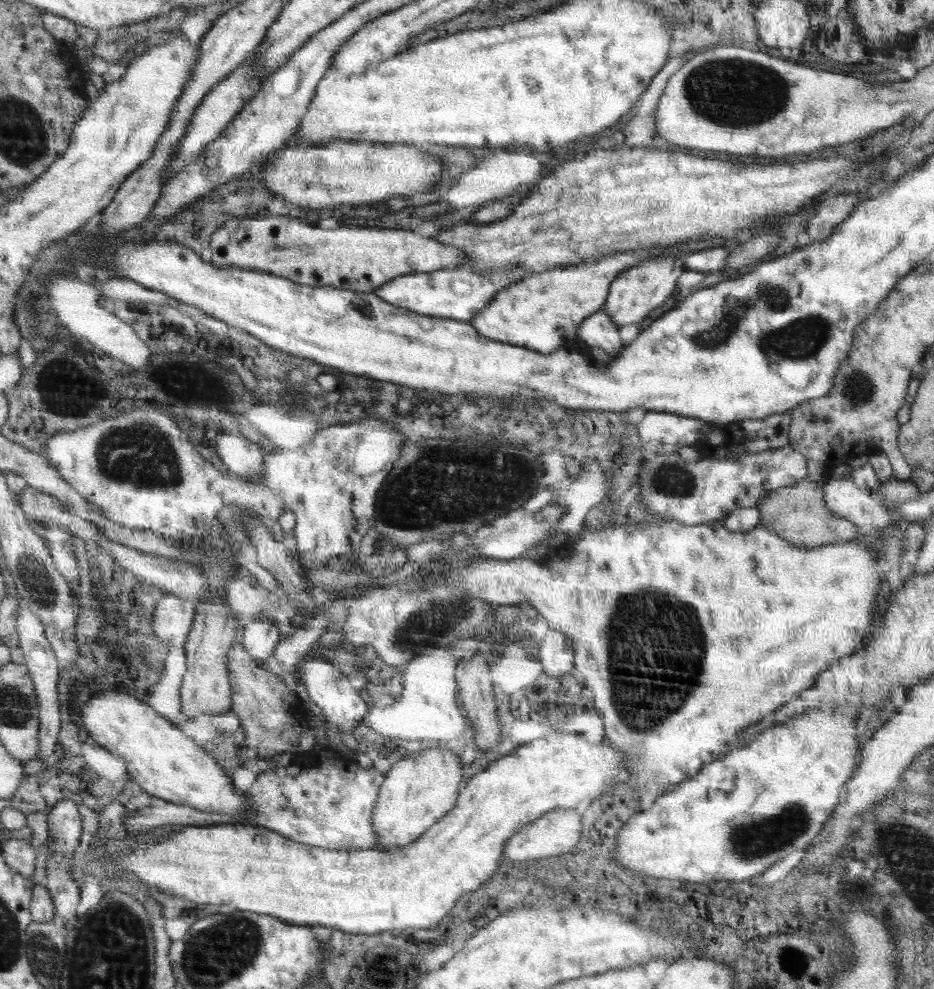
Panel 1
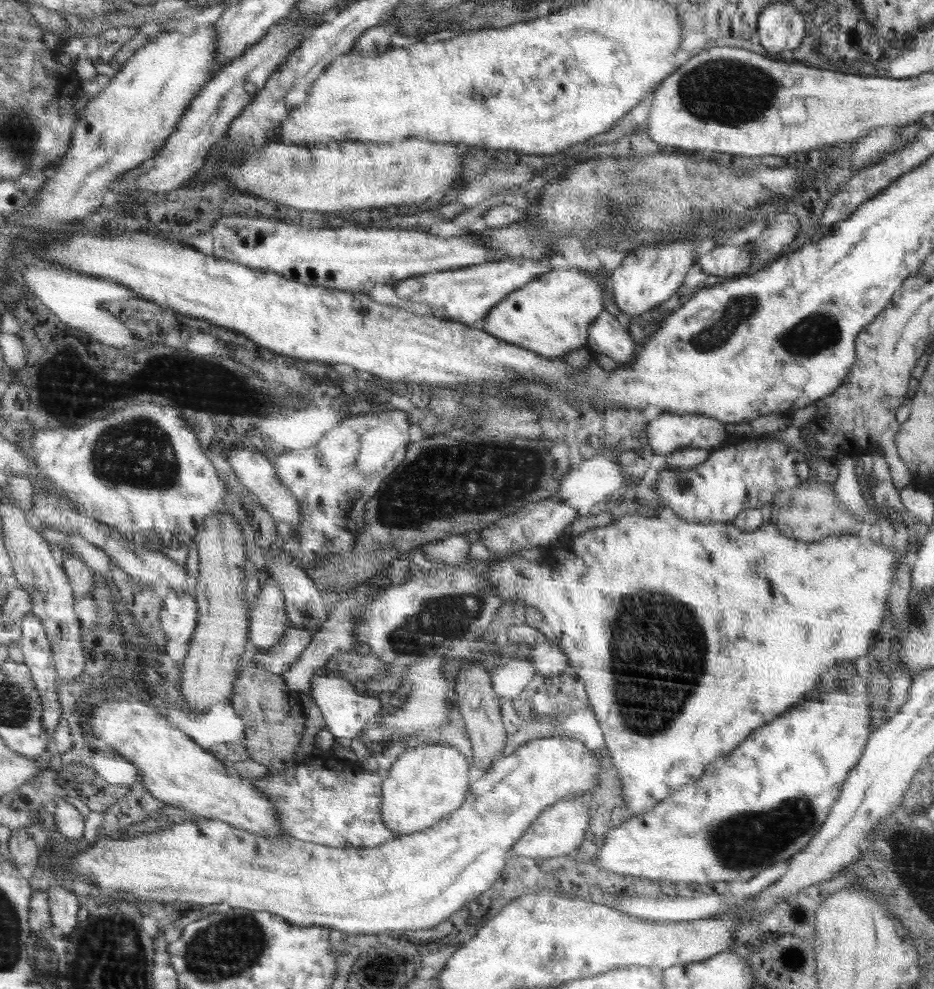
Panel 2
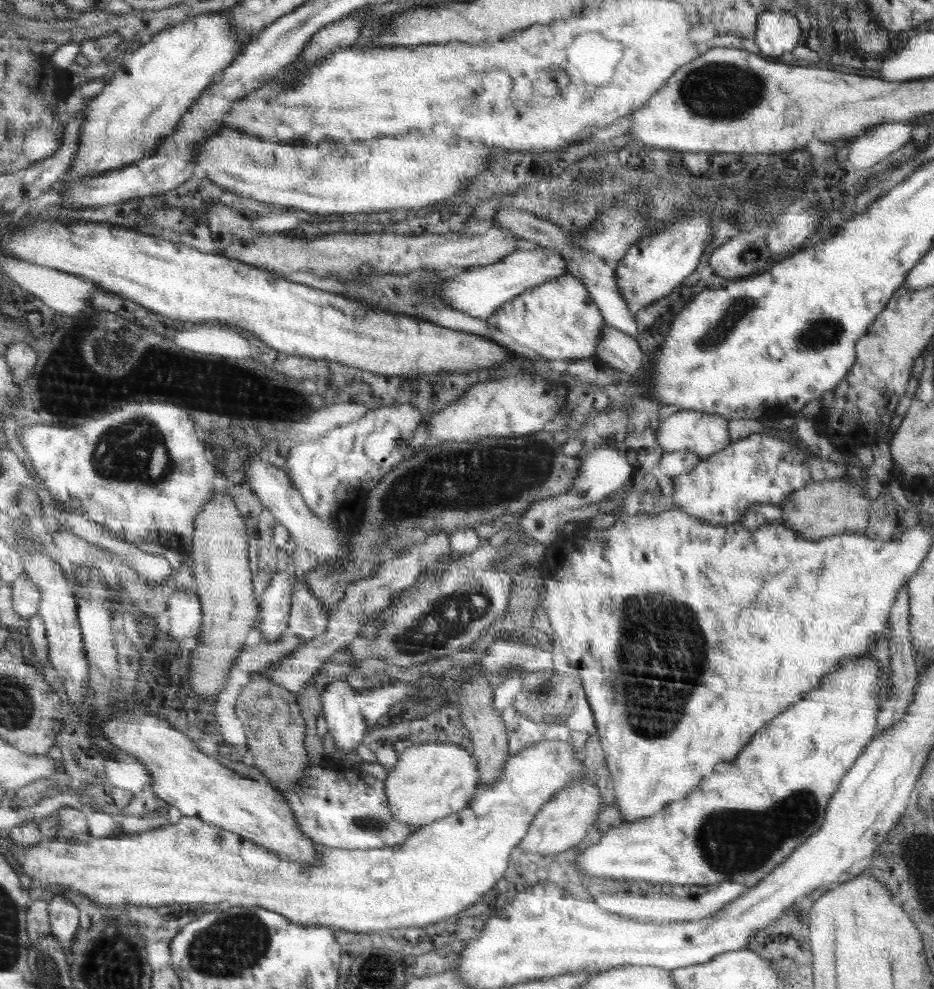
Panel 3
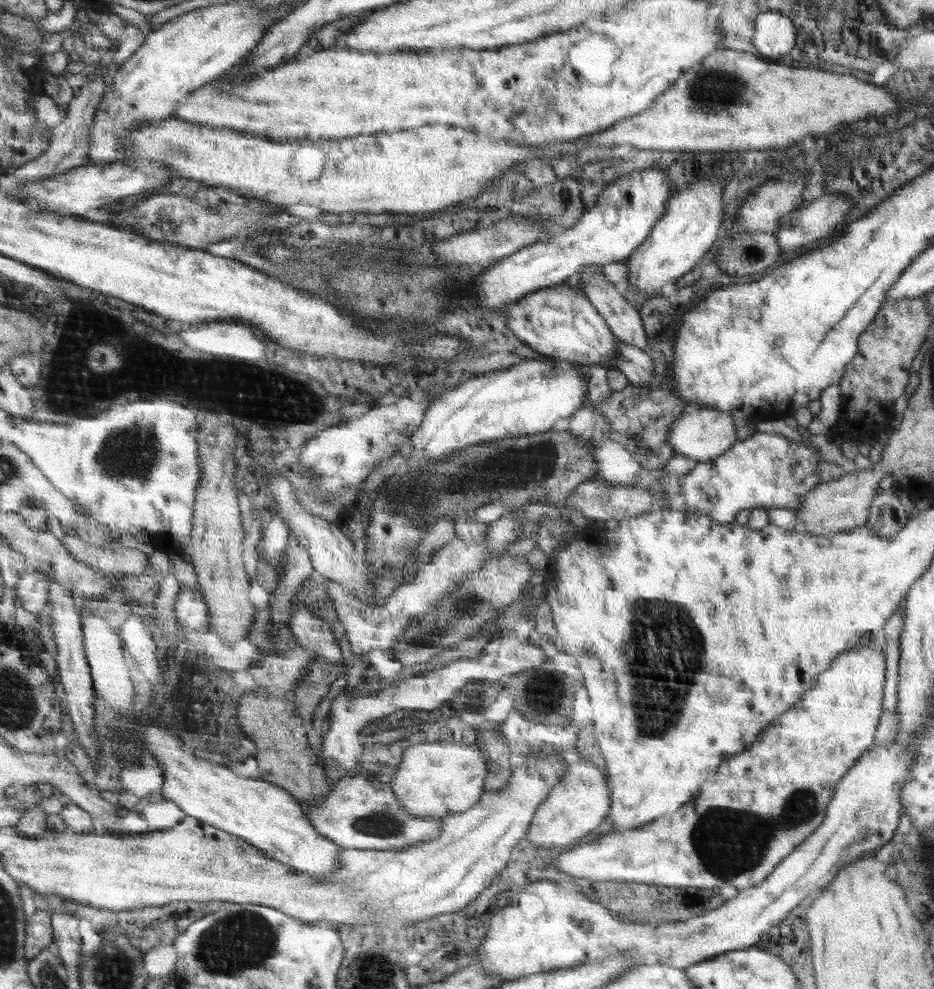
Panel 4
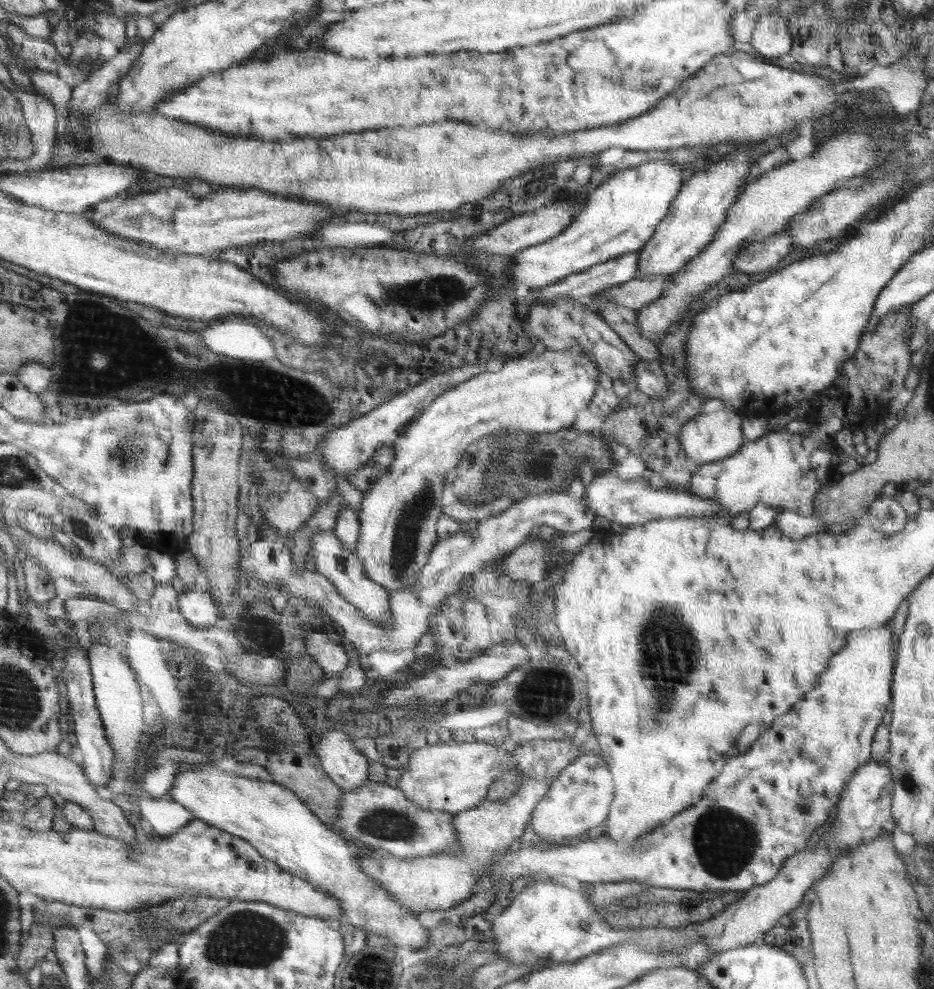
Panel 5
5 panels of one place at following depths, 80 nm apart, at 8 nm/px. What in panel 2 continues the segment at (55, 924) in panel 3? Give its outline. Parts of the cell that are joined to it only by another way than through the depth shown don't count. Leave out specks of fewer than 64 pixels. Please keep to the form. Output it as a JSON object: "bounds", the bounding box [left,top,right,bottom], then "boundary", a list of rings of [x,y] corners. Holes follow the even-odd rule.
{"bounds":[47,886,78,936],"boundary":[[[53,886],[47,889],[47,897],[53,926],[67,936],[78,924],[78,898],[70,889]]]}

